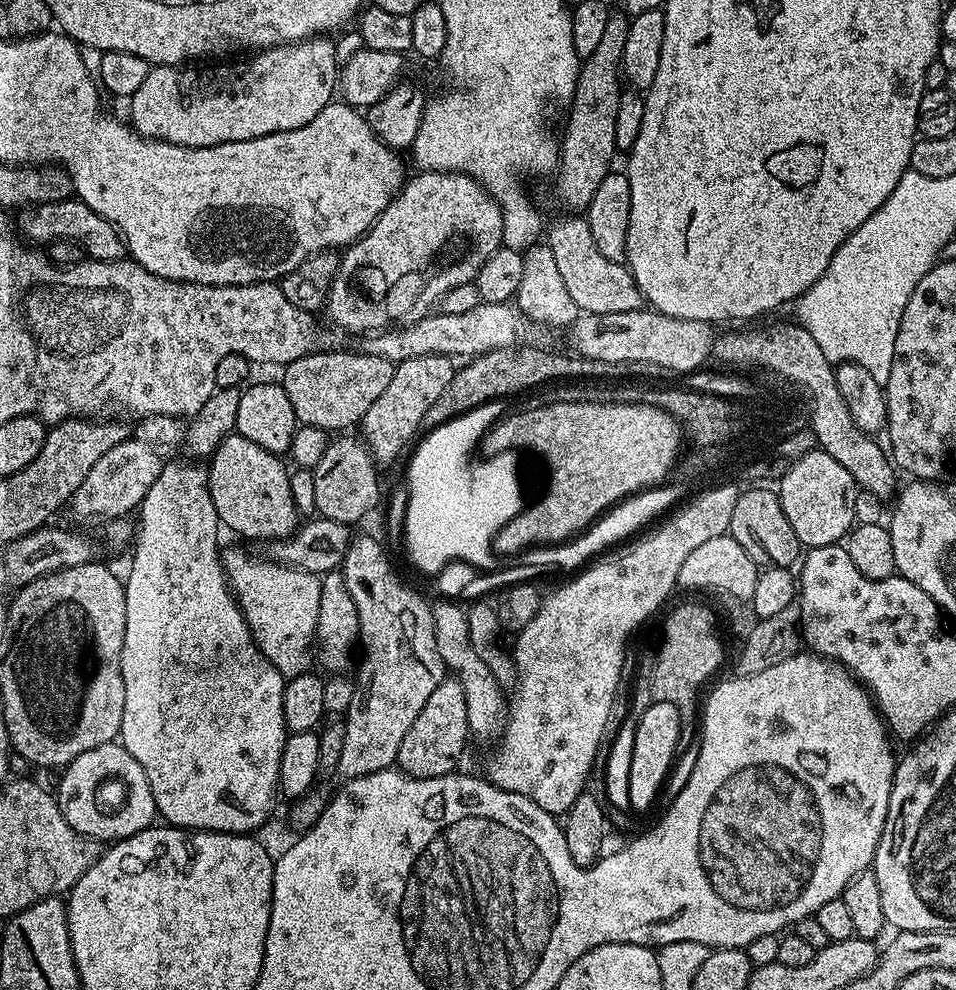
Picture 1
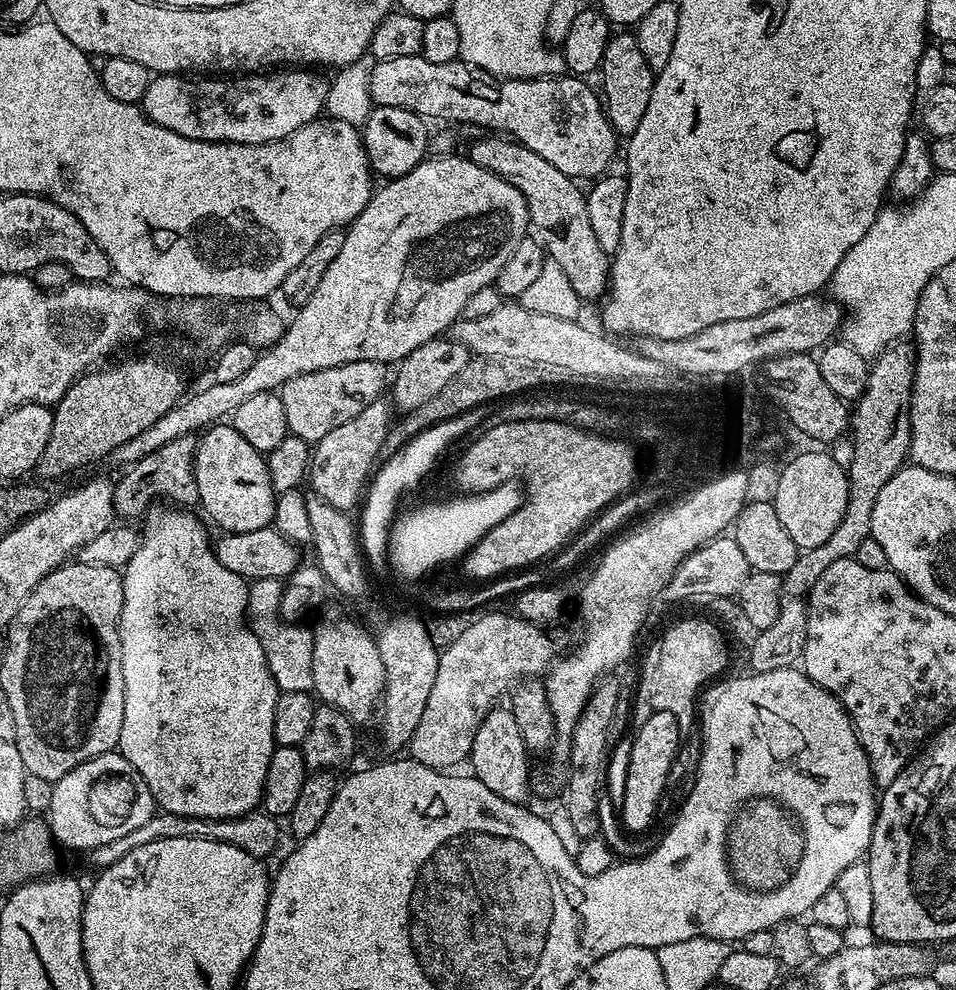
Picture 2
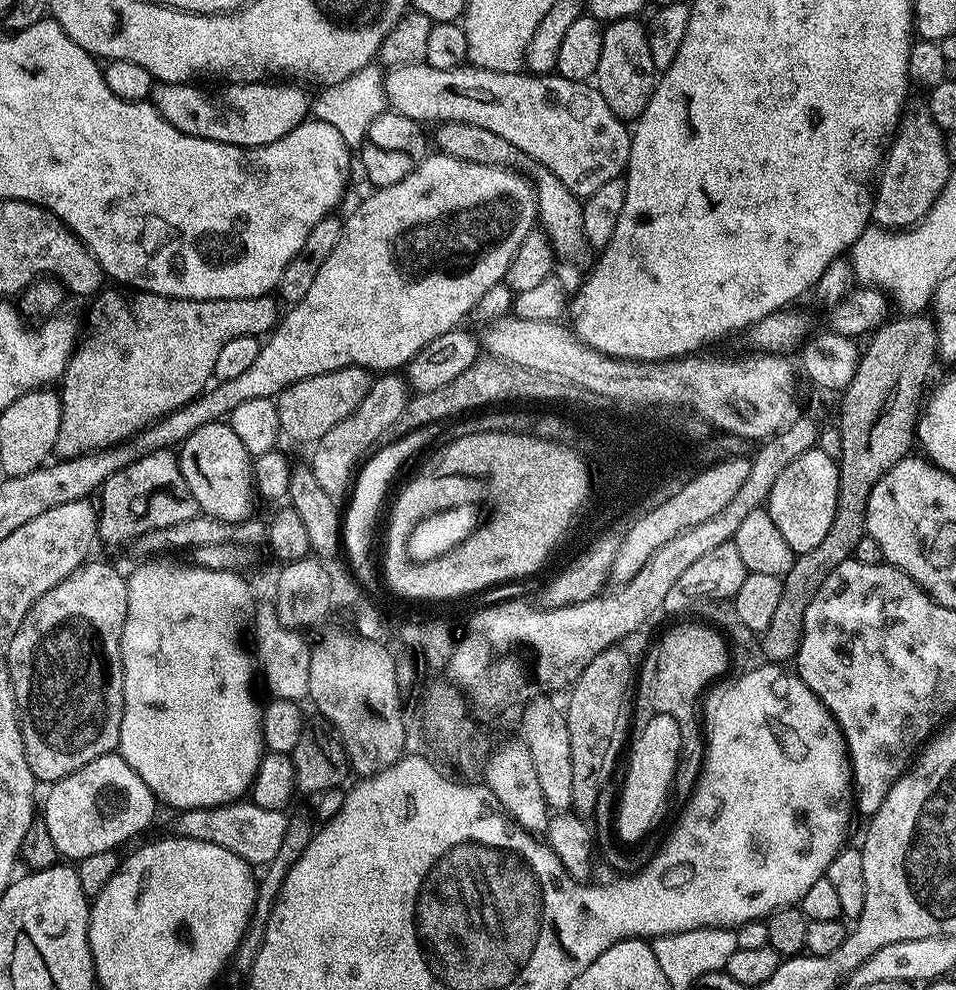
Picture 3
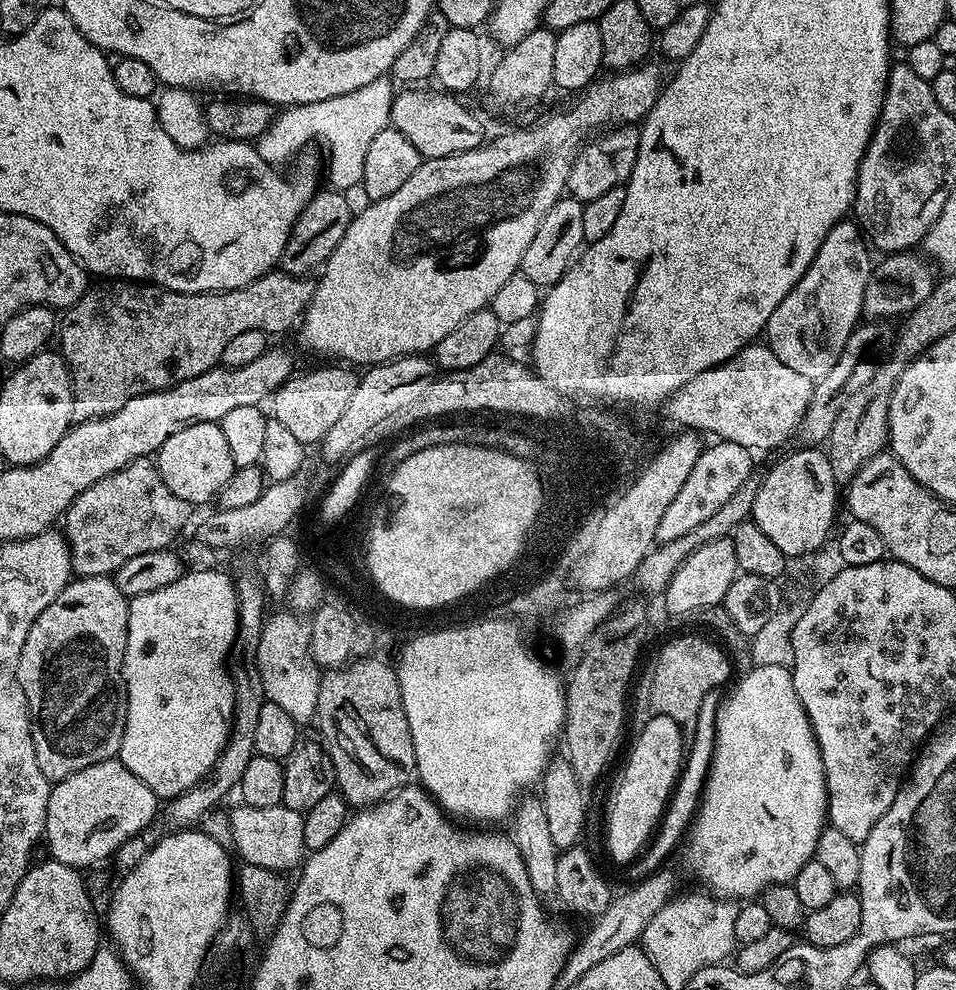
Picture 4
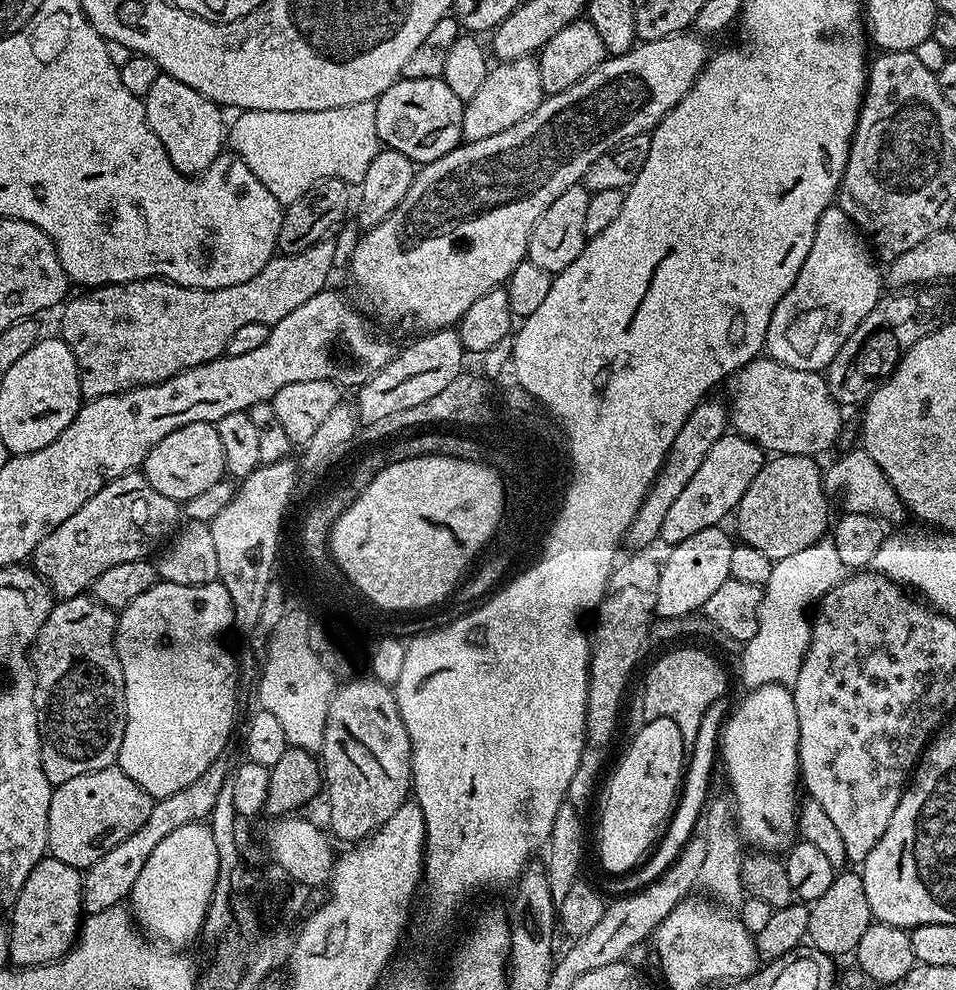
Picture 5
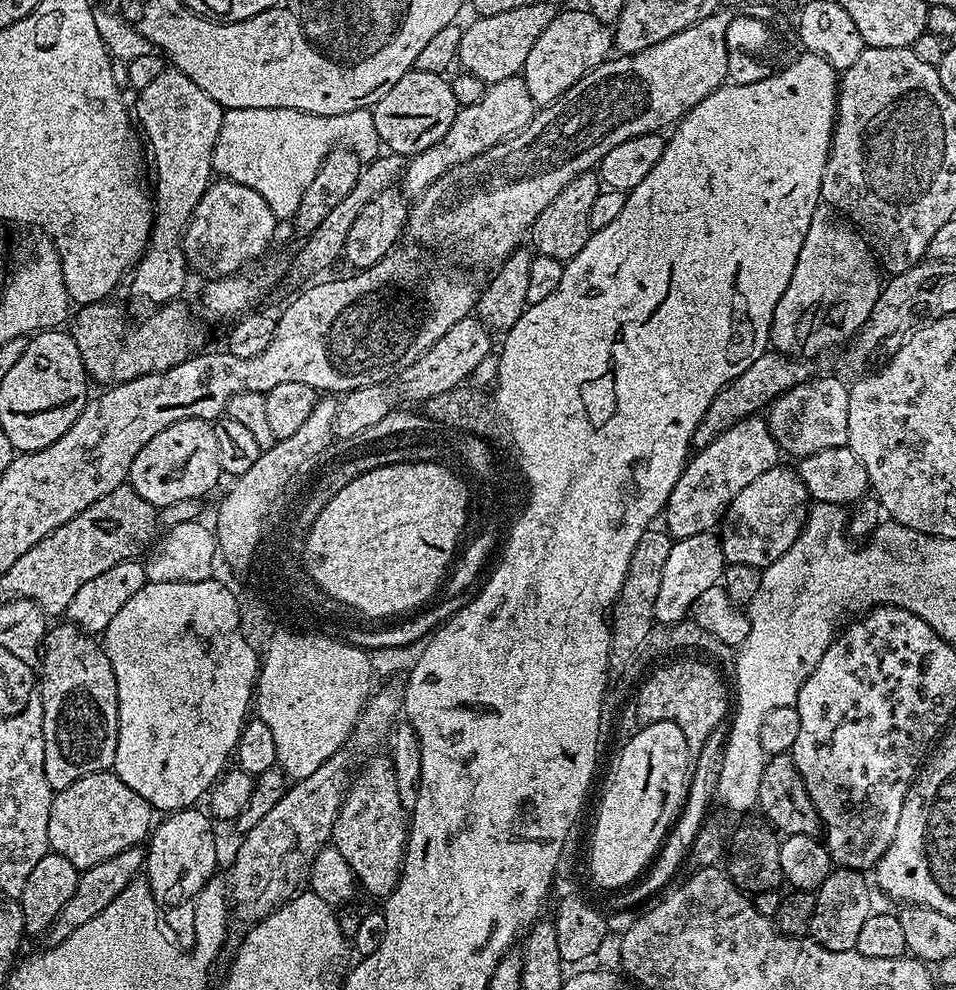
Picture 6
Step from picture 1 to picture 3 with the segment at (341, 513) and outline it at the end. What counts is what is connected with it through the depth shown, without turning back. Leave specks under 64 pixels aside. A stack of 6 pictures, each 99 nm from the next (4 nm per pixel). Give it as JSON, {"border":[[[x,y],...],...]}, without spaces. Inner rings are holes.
{"border":[[[380,374],[368,387],[366,398],[358,402],[358,406],[334,430],[330,430],[322,439],[315,441],[310,459],[310,467],[314,478],[318,478],[318,486],[326,490],[334,498],[347,493],[353,486],[354,477],[362,461],[378,445],[378,438],[406,410],[410,399],[410,384],[400,374]]]}

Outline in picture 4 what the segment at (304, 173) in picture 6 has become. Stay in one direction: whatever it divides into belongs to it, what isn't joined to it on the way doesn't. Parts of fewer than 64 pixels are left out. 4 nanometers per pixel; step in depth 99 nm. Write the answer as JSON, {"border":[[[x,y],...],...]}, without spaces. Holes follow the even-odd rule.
{"border":[[[379,76],[374,82],[362,86],[362,90],[350,90],[350,94],[338,94],[338,98],[326,98],[326,102],[306,102],[305,104],[293,104],[285,107],[284,112],[275,117],[268,128],[256,137],[254,147],[256,153],[273,166],[284,166],[289,161],[300,155],[312,143],[317,140],[328,147],[328,160],[326,156],[326,172],[328,168],[328,180],[333,189],[349,190],[361,183],[364,179],[364,167],[366,166],[366,150],[370,150],[370,142],[378,138],[378,134],[384,128],[389,127],[392,119],[392,98],[394,84],[388,76]]]}

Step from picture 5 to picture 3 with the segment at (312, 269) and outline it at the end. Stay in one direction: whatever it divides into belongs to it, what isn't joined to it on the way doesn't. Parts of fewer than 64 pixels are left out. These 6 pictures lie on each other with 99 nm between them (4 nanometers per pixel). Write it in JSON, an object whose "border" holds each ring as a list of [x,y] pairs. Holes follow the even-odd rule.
{"border":[[[108,287],[91,297],[88,324],[92,327],[92,333],[81,344],[79,341],[58,384],[62,422],[58,426],[55,455],[65,460],[117,445],[151,422],[186,406],[213,383],[214,362],[226,342],[243,336],[267,337],[281,323],[281,305],[271,295],[187,300],[153,292]]]}

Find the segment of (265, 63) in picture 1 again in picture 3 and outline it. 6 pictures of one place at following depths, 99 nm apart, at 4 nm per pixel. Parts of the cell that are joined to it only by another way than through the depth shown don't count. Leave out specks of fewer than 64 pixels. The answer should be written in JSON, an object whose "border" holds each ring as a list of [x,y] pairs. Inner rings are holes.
{"border":[[[261,82],[259,84],[223,85],[220,96],[196,88],[195,83],[155,85],[150,97],[162,118],[182,134],[206,138],[243,148],[257,148],[274,142],[294,130],[310,112],[310,96],[300,86],[288,82]]]}

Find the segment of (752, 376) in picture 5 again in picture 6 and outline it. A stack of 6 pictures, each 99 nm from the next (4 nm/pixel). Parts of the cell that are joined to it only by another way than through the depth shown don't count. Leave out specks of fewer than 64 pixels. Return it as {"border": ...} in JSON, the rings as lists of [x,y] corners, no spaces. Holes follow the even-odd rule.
{"border":[[[816,374],[811,380],[786,390],[776,400],[773,400],[766,409],[766,419],[768,429],[772,431],[772,437],[776,439],[781,453],[788,455],[789,452],[793,458],[799,458],[818,454],[818,450],[834,450],[845,447],[848,443],[848,411],[850,410],[848,390],[849,385],[843,384],[838,377]]]}

